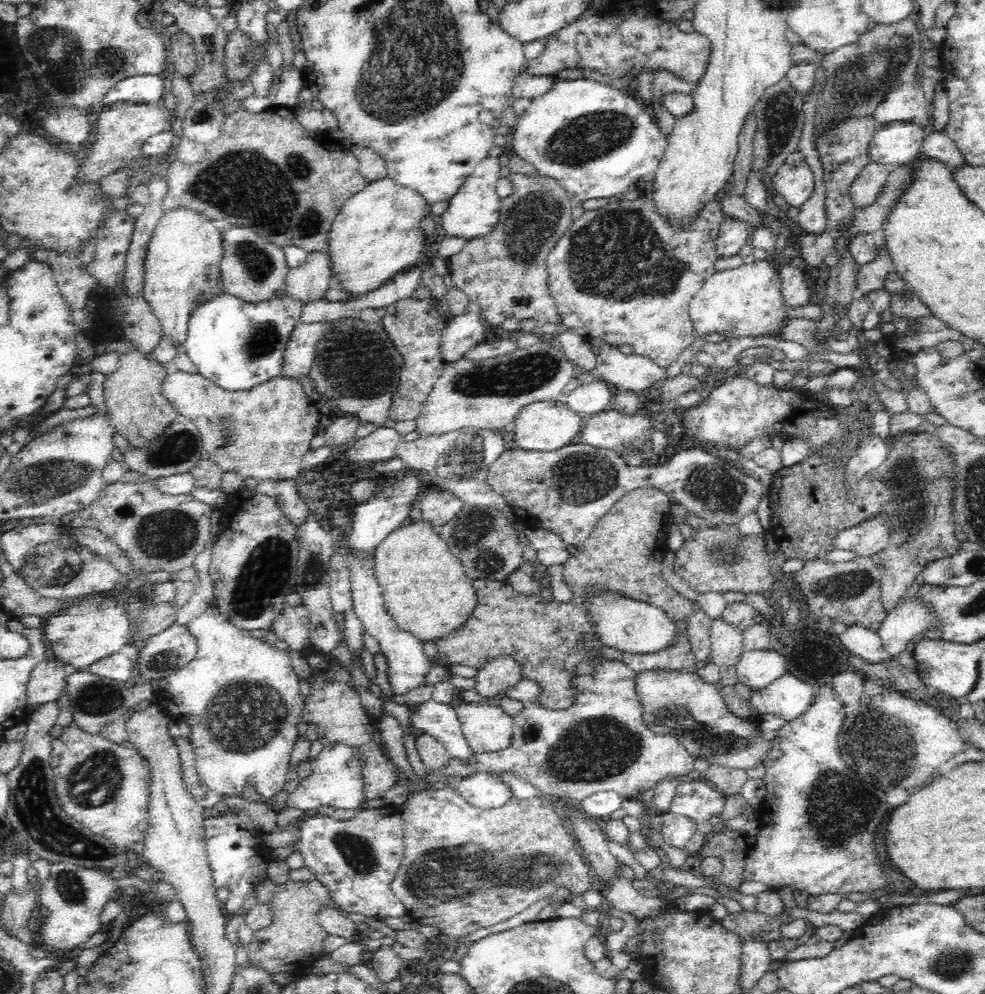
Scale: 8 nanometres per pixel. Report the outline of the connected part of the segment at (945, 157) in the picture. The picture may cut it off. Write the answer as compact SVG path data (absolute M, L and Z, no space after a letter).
M944 133L928 134L922 143L921 155L943 162L953 173L969 166L966 157L956 146L956 142Z

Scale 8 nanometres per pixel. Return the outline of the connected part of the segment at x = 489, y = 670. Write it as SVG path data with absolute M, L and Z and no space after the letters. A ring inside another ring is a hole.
M500 655L490 659L478 669L478 674L474 676L474 689L486 697L493 697L523 678L522 665L516 657Z

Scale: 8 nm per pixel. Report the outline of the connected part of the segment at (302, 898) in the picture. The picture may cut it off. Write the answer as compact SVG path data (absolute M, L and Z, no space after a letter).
M319 881L290 882L272 894L268 905L272 922L255 932L248 945L250 963L265 973L275 975L288 971L300 975L324 955L323 945L329 934L317 921L316 912L331 900L329 889Z

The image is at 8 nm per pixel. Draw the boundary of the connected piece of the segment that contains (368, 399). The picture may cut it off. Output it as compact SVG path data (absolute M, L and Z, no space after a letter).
M340 318L330 323L329 330L317 343L314 364L308 376L314 384L314 390L321 397L328 397L329 402L334 402L342 412L350 412L350 414L360 412L362 420L376 422L380 426L390 412L392 398L399 386L402 366L402 354L398 353L381 322L370 324L370 322L362 322L358 318Z

